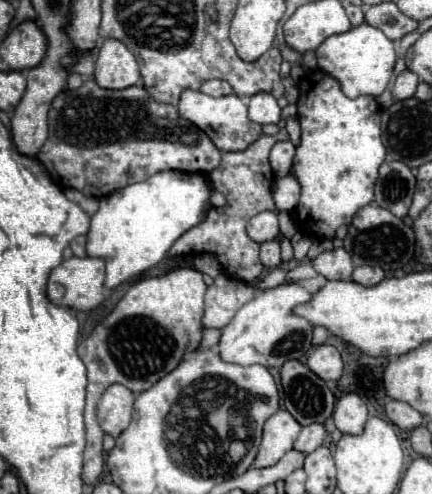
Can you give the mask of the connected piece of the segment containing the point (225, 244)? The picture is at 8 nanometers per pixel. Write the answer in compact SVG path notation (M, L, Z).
M281 129L277 135L261 135L261 139L257 139L257 143L253 143L245 151L223 153L221 165L209 173L209 179L213 189L225 195L227 205L211 207L207 211L207 217L199 225L191 227L185 235L181 235L181 239L177 239L177 243L173 243L169 255L211 253L221 263L225 275L245 283L257 281L263 273L263 263L259 259L259 245L253 243L253 239L249 239L245 225L253 215L261 213L263 209L271 209L271 211L275 209L275 203L271 197L271 185L275 175L269 165L269 151L275 143L287 141L287 139L289 139L287 129Z

